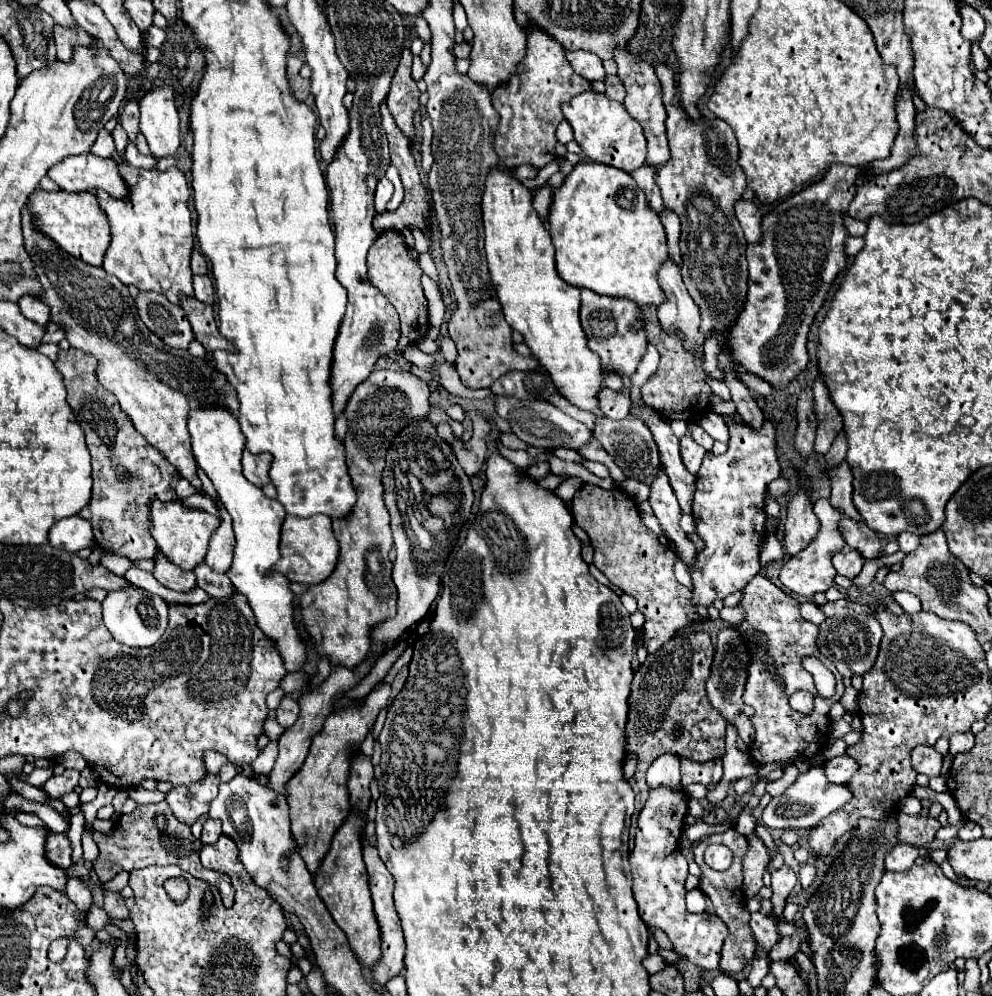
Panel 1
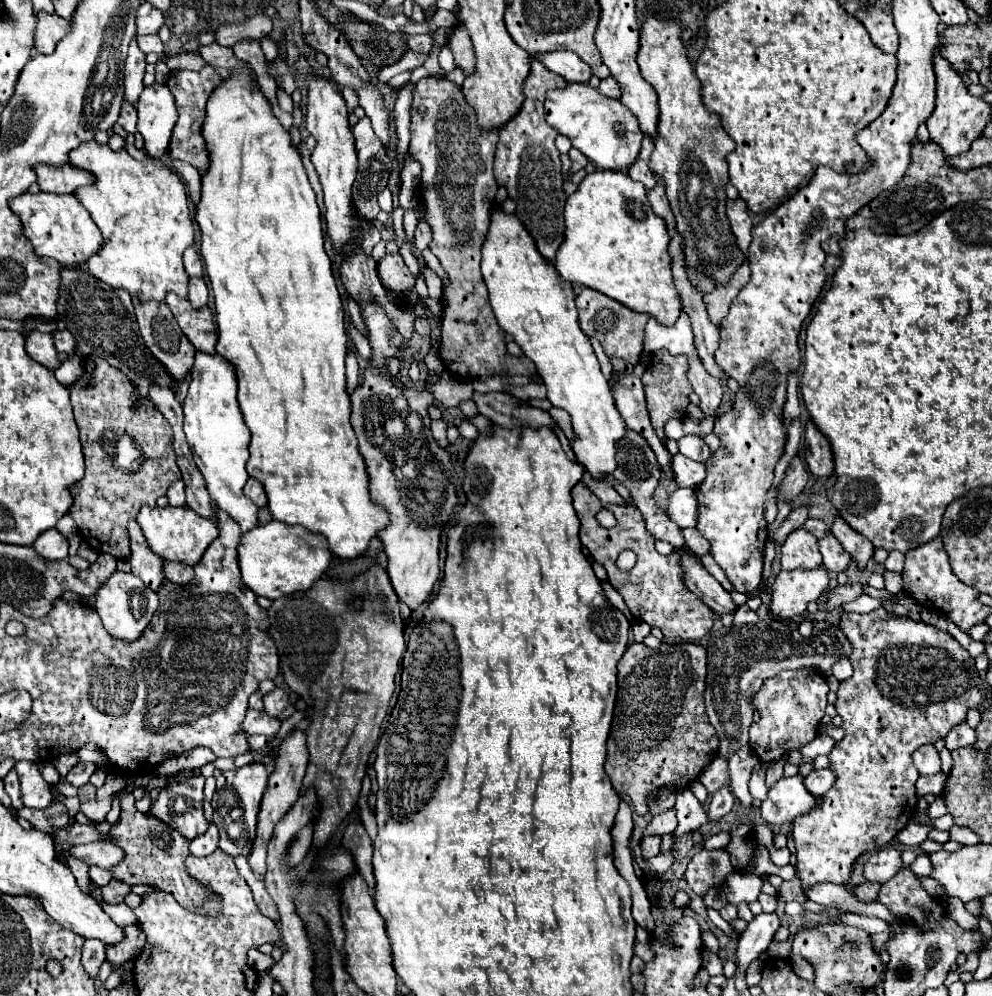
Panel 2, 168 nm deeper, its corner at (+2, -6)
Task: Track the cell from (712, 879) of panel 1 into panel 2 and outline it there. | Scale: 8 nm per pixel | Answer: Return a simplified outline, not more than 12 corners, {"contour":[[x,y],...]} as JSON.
{"contour":[[701,850],[683,878],[695,894],[723,886],[733,866],[725,850]]}

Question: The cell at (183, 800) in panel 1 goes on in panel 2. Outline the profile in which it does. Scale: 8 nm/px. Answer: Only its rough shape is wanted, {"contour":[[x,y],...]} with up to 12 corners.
{"contour":[[201,774],[169,782],[147,814],[187,840],[209,826]]}

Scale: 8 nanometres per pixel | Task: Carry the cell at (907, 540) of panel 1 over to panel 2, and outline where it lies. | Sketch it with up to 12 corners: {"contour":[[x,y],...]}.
{"contour":[[889,552],[885,570],[901,572],[905,556],[901,552]]}

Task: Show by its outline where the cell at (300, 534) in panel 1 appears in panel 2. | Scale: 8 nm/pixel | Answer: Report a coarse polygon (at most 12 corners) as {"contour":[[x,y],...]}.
{"contour":[[275,520],[237,548],[243,584],[277,600],[309,590],[333,556]]}

